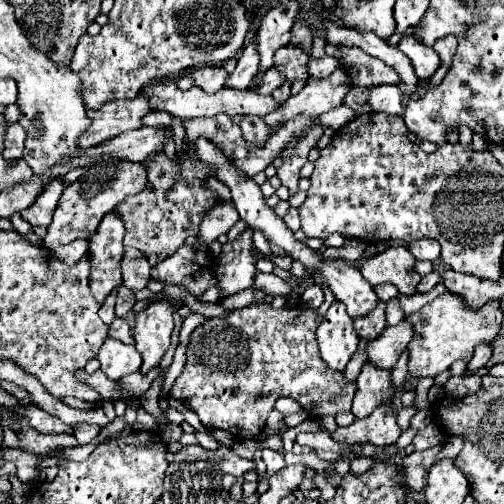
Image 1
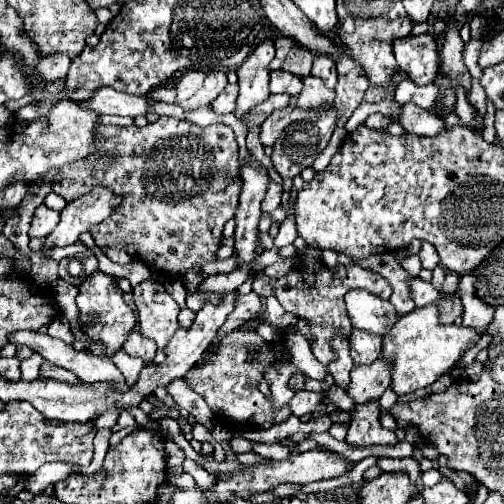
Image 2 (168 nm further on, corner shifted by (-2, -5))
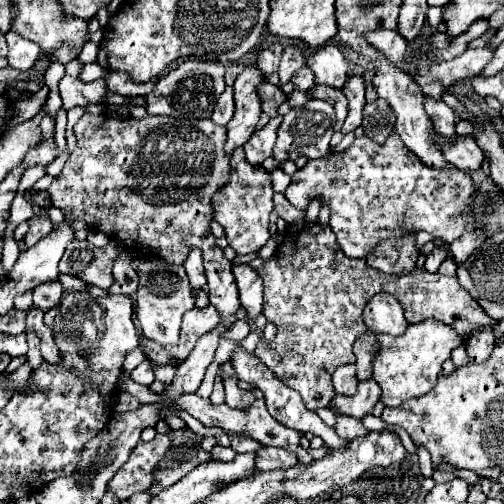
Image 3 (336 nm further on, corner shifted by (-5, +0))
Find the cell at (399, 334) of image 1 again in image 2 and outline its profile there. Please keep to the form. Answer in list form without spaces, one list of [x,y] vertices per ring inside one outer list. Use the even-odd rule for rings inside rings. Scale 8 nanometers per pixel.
[[[379,357],[373,365],[355,365],[351,371],[351,383],[347,393],[355,403],[365,403],[371,399],[379,399],[383,391],[391,385],[393,363],[391,359]]]

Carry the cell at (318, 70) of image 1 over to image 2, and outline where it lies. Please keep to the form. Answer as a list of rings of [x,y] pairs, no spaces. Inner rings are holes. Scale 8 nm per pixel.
[[[317,55],[315,61],[313,61],[313,69],[311,69],[311,75],[323,79],[323,83],[333,89],[335,83],[337,83],[337,73],[335,73],[335,61],[327,55]]]

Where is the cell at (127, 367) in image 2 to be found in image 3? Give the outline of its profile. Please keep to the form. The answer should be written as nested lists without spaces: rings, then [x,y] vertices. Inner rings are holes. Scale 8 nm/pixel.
[[[150,360],[140,362],[140,364],[138,364],[138,366],[132,370],[130,378],[132,378],[134,382],[138,382],[138,384],[150,386],[150,384],[154,382],[154,372],[152,372],[152,364],[150,364]]]

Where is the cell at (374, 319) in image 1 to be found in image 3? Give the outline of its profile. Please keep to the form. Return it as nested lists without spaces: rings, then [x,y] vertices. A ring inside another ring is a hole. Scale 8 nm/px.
[[[364,332],[356,344],[354,344],[354,354],[356,354],[356,376],[358,380],[370,380],[372,376],[372,356],[376,354],[376,334],[374,332]]]

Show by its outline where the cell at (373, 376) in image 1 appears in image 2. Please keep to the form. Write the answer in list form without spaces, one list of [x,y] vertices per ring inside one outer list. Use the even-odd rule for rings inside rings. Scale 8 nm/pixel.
[[[377,399],[355,405],[353,419],[347,431],[347,443],[357,447],[397,443],[395,433],[381,425],[381,405]]]

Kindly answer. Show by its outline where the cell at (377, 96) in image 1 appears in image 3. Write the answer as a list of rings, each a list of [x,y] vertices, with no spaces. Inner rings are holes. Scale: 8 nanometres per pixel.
[[[438,136],[440,148],[444,148],[446,160],[456,168],[468,168],[478,170],[484,162],[484,152],[478,148],[478,144],[470,136],[458,136],[454,144],[444,142],[442,136]]]

